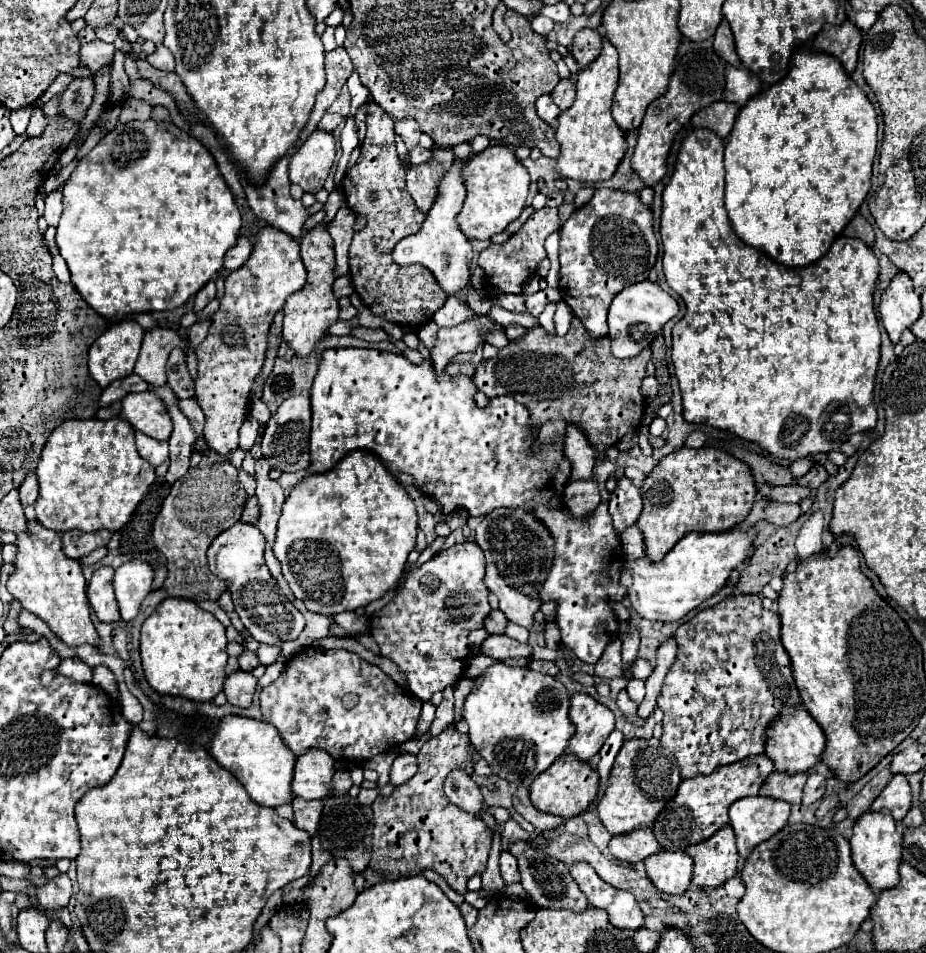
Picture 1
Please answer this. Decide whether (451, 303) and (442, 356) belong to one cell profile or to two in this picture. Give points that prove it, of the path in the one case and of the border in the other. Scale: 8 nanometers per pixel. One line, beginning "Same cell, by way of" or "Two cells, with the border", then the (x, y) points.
Two cells, with the border (439, 327), (452, 327), (458, 325), (459, 323), (465, 322), (467, 319), (470, 319), (471, 315), (475, 314)

